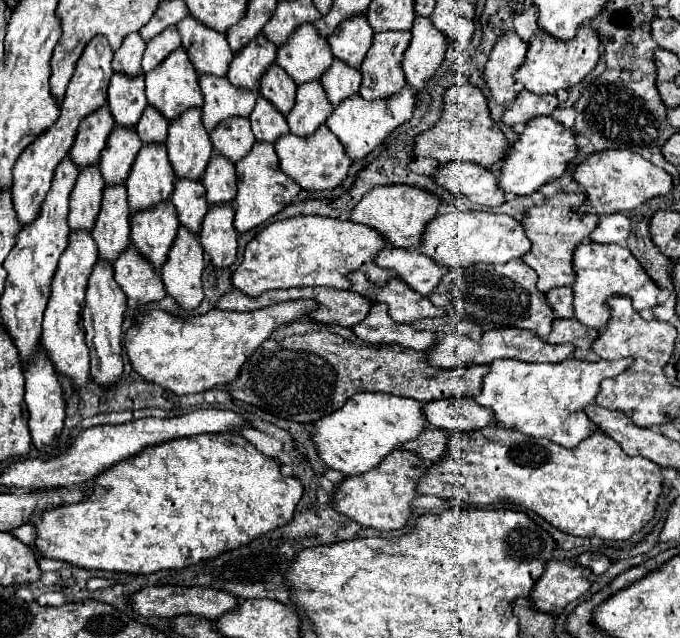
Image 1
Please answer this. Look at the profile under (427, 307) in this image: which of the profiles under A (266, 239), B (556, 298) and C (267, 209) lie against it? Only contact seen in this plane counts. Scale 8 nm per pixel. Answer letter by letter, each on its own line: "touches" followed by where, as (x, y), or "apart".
A: touches (366, 279)
B: touches (432, 317)
C: apart

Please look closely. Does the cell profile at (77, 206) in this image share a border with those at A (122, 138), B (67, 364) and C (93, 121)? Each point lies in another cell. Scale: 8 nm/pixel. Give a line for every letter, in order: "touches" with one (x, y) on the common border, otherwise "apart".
A: touches (101, 174)
B: touches (82, 231)
C: touches (88, 165)

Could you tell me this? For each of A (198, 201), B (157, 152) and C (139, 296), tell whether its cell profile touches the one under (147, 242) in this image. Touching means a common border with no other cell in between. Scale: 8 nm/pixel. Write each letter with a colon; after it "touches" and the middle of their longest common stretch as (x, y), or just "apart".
A: touches (176, 210)
B: touches (150, 208)
C: touches (144, 257)

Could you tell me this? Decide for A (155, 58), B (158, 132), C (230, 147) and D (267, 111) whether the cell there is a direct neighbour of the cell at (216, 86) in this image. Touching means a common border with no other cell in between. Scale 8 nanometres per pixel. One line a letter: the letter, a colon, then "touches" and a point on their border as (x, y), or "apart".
A: apart
B: apart
C: touches (227, 120)
D: touches (255, 105)

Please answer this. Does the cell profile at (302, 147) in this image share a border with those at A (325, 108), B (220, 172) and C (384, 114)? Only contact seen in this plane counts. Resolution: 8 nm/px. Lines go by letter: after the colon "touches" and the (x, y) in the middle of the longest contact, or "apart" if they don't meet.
A: touches (309, 135)
B: apart
C: touches (340, 141)

